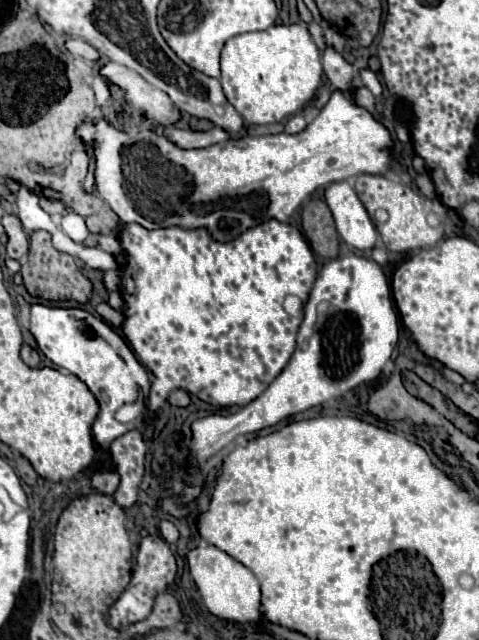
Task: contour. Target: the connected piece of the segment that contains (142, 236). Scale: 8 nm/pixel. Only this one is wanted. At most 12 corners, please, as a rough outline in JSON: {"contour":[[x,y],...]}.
{"contour":[[277,220],[217,244],[127,224],[125,324],[155,374],[245,406],[287,366],[317,262]]}

